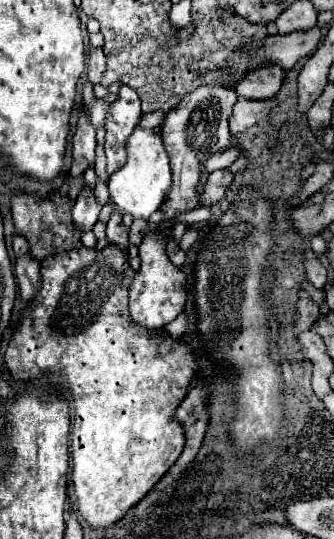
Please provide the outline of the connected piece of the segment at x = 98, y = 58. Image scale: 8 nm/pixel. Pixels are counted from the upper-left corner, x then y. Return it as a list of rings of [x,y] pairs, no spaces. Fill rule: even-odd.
[[[89,47],[89,65],[87,65],[87,79],[97,85],[101,81],[101,75],[105,73],[107,65],[105,65],[105,55],[103,55],[103,49],[95,49],[95,47]]]

